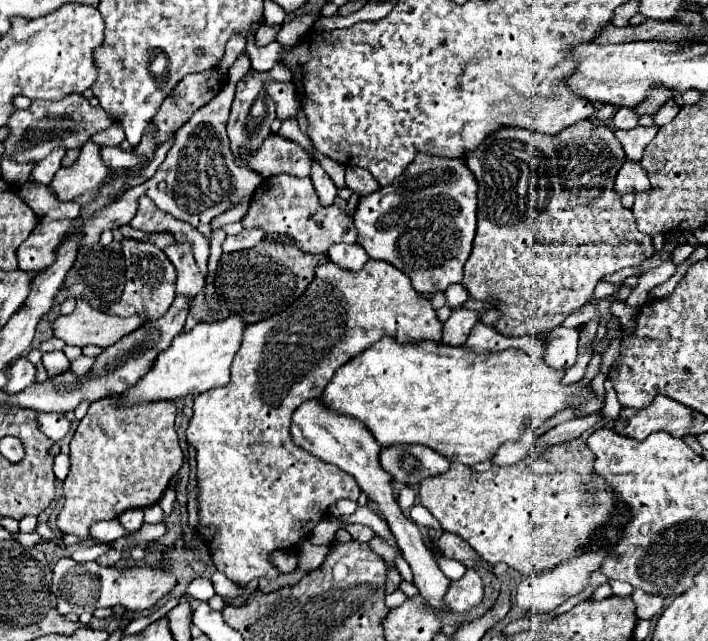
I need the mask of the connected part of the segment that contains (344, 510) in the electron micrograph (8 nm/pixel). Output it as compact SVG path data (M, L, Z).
M339 500L337 504L331 506L331 514L333 516L351 516L353 512L357 510L357 502L351 502L351 500Z

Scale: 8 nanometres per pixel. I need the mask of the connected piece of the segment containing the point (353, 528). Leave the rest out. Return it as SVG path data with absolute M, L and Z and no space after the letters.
M342 524L341 527L347 530L357 542L369 542L371 538L375 538L375 532L363 524Z

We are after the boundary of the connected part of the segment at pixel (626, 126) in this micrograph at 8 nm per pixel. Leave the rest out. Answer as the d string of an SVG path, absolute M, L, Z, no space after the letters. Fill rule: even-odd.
M619 108L613 120L615 120L615 126L623 128L623 130L631 130L631 128L639 126L639 120L637 120L633 108Z

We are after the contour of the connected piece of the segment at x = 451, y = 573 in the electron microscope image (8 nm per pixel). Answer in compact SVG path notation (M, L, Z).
M443 554L439 556L439 566L441 566L443 574L445 574L449 580L459 580L459 578L465 574L465 568L463 568L459 562L451 562L451 560L445 558Z

